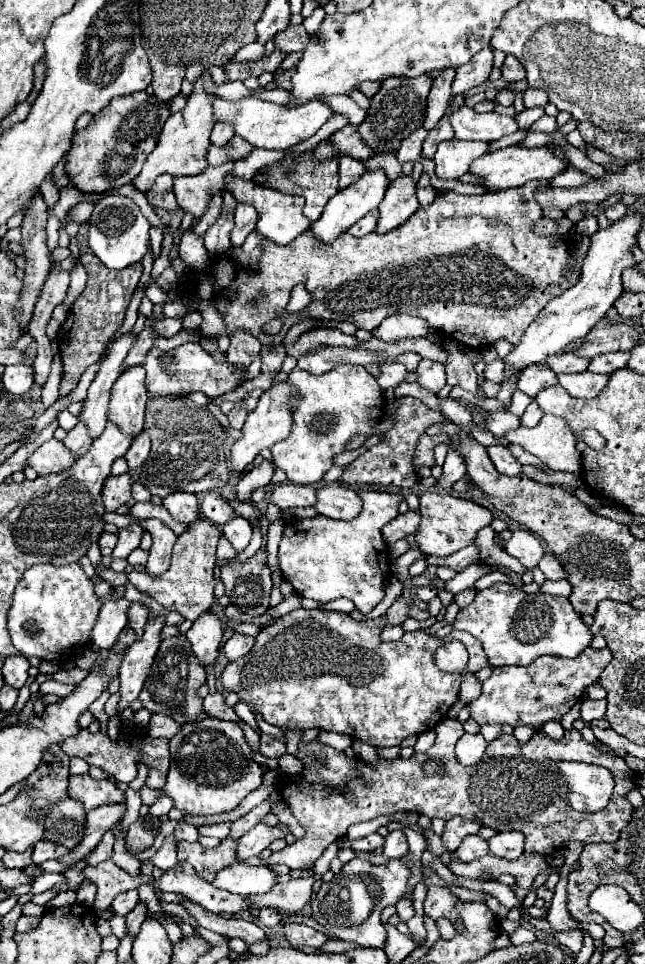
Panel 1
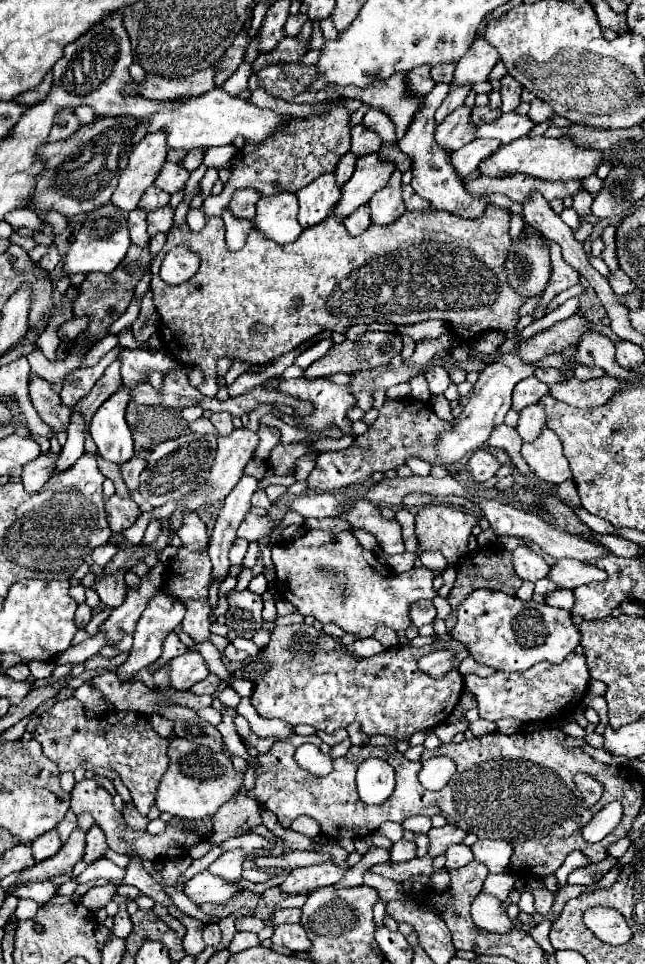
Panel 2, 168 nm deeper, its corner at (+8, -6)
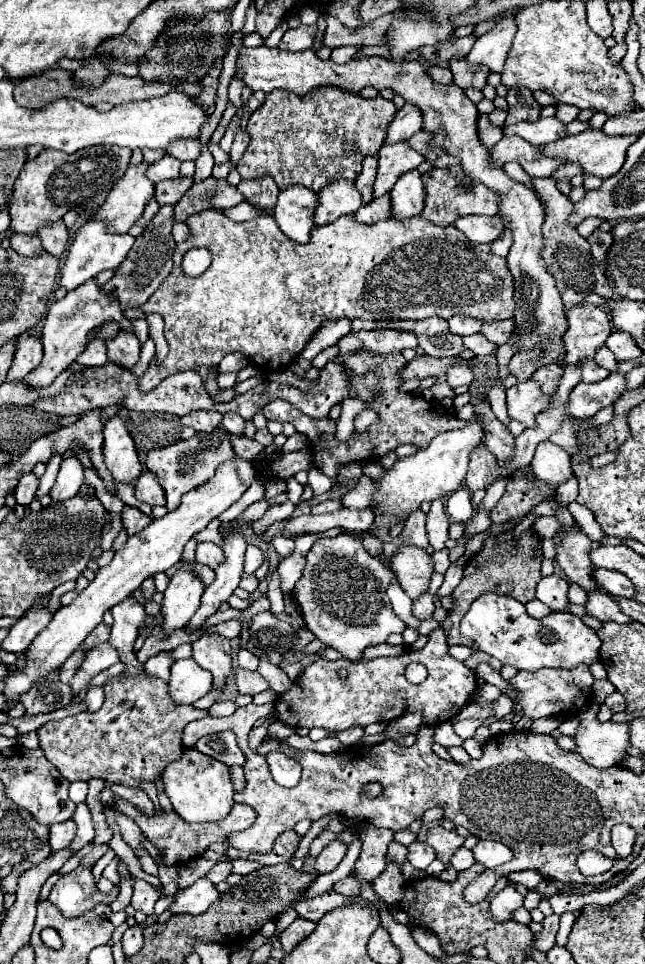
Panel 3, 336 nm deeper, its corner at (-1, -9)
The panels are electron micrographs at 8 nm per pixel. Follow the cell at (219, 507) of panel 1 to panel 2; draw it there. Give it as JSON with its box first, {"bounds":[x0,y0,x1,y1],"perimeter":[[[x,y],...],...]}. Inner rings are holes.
{"bounds":[238,512,276,542],"perimeter":[[[248,512],[238,528],[238,536],[242,536],[248,542],[258,542],[258,540],[270,536],[270,532],[274,528],[276,528],[276,524],[272,522],[270,516],[256,516],[256,514]]]}

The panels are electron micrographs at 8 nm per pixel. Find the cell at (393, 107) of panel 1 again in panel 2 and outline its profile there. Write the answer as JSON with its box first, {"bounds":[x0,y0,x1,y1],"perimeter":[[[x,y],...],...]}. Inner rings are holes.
{"bounds":[408,66,436,96],"perimeter":[[[418,66],[418,70],[410,70],[408,74],[408,90],[414,96],[426,96],[434,84],[436,82],[430,76],[430,66]]]}

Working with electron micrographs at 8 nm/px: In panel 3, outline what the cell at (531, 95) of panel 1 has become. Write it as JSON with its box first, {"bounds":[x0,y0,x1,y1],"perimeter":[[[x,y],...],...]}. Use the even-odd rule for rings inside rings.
{"bounds":[555,103,580,123],"perimeter":[[[559,103],[555,105],[557,112],[555,113],[555,117],[559,119],[562,123],[570,123],[577,118],[580,110],[575,106],[567,105]],[[565,117],[565,119],[563,119]]]}

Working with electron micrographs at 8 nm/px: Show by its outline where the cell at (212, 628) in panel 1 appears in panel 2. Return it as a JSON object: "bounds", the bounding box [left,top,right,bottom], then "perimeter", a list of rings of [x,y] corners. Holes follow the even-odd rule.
{"bounds":[168,652,208,690],"perimeter":[[[186,652],[168,662],[170,668],[170,686],[174,690],[190,690],[196,682],[208,676],[204,658],[198,652]]]}

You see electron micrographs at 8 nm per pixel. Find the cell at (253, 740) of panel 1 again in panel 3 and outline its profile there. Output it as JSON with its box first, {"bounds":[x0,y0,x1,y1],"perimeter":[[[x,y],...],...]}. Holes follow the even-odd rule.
{"bounds":[37,597,209,787],"perimeter":[[[127,597],[115,605],[111,613],[115,623],[111,627],[109,641],[121,653],[121,661],[127,667],[123,673],[127,681],[105,687],[105,703],[99,711],[85,711],[61,721],[49,721],[37,729],[37,735],[45,757],[61,771],[67,781],[89,781],[93,777],[101,777],[109,783],[139,787],[143,781],[155,783],[155,779],[161,777],[163,769],[181,757],[183,727],[195,719],[207,717],[209,711],[201,711],[191,705],[177,705],[171,701],[167,685],[161,679],[143,675],[143,665],[133,653],[137,629],[147,619],[143,605],[135,601],[135,597]]]}

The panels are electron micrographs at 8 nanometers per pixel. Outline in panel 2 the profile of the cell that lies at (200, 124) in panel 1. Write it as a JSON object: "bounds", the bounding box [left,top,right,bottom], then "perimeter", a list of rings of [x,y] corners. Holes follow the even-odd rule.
{"bounds":[112,134,166,210],"perimeter":[[[146,134],[140,144],[130,152],[128,166],[120,174],[118,188],[112,194],[112,204],[120,210],[134,210],[148,186],[154,184],[156,174],[166,162],[166,134]]]}

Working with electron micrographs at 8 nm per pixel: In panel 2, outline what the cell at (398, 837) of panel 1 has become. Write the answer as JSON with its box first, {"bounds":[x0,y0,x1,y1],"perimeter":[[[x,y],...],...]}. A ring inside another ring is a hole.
{"bounds":[392,840,416,862],"perimeter":[[[400,840],[392,846],[392,862],[408,862],[412,858],[416,858],[416,844],[408,842],[408,840]]]}

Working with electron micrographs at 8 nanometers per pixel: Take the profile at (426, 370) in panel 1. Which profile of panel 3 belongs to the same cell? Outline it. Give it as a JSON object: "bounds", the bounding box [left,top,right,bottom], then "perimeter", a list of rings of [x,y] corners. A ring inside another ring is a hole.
{"bounds":[447,365,475,387],"perimeter":[[[455,365],[447,369],[447,383],[449,387],[459,387],[459,385],[471,385],[475,381],[475,375],[471,369],[463,369],[463,365]]]}

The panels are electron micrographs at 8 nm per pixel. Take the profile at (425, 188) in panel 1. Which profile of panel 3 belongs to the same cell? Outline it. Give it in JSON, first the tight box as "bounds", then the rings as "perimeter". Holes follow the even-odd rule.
{"bounds":[421,167,499,227],"perimeter":[[[443,167],[443,169],[431,169],[421,175],[423,187],[425,187],[425,207],[421,211],[421,217],[427,221],[447,227],[455,221],[459,215],[495,215],[499,211],[499,193],[491,191],[483,183],[471,181],[459,167]]]}

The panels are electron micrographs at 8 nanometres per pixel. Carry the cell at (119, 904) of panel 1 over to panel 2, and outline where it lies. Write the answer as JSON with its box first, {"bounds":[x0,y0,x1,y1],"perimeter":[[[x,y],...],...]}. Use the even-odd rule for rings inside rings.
{"bounds":[110,908,132,940],"perimeter":[[[120,908],[120,912],[114,916],[114,928],[112,928],[110,932],[112,932],[116,938],[122,938],[122,940],[128,938],[128,934],[132,932],[132,920],[130,920],[126,908]]]}

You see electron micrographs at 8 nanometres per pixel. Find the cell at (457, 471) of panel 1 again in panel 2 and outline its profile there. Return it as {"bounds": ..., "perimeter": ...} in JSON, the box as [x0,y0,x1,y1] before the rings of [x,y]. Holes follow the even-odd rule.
{"bounds":[402,494,432,508],"perimeter":[[[410,494],[404,498],[402,506],[404,508],[412,508],[412,506],[428,506],[432,504],[432,496],[424,496],[424,494]]]}

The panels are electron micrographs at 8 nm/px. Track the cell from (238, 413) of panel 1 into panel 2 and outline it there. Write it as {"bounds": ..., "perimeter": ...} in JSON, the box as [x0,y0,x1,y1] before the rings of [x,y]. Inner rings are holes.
{"bounds":[210,412,234,436],"perimeter":[[[216,412],[210,416],[210,422],[214,424],[214,428],[218,430],[220,436],[228,436],[232,434],[234,426],[232,426],[232,414],[226,414],[226,412]]]}

